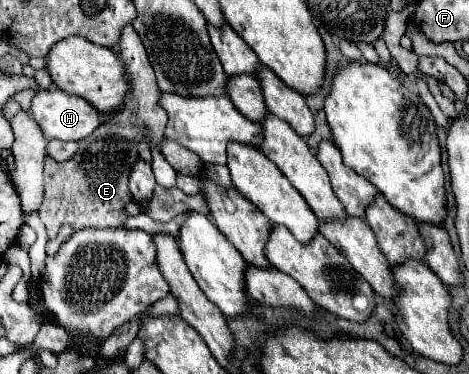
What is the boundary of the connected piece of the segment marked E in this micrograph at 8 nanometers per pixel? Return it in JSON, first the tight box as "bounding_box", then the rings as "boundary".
{"bounding_box":[40,25,166,239],"boundary":[[[132,25],[124,27],[124,35],[120,39],[120,57],[126,61],[126,73],[130,77],[130,95],[128,99],[124,101],[124,107],[120,111],[116,111],[106,123],[108,127],[98,127],[88,139],[82,139],[78,141],[78,151],[72,159],[64,161],[64,163],[58,163],[54,161],[52,157],[46,157],[46,169],[44,169],[44,181],[46,181],[46,193],[44,193],[44,207],[40,207],[40,221],[44,223],[46,227],[46,233],[48,233],[48,239],[56,239],[60,229],[64,225],[70,225],[72,227],[72,233],[74,231],[80,231],[80,229],[112,229],[112,227],[126,227],[126,203],[132,201],[132,193],[128,189],[128,177],[130,177],[130,171],[132,167],[136,165],[140,153],[138,153],[138,145],[144,141],[148,143],[150,147],[152,145],[160,145],[162,137],[164,137],[164,127],[166,127],[166,113],[164,109],[160,107],[160,89],[158,89],[158,83],[156,83],[156,75],[154,75],[154,69],[148,61],[148,55],[146,55],[146,49],[138,37],[138,33],[134,31]]]}

